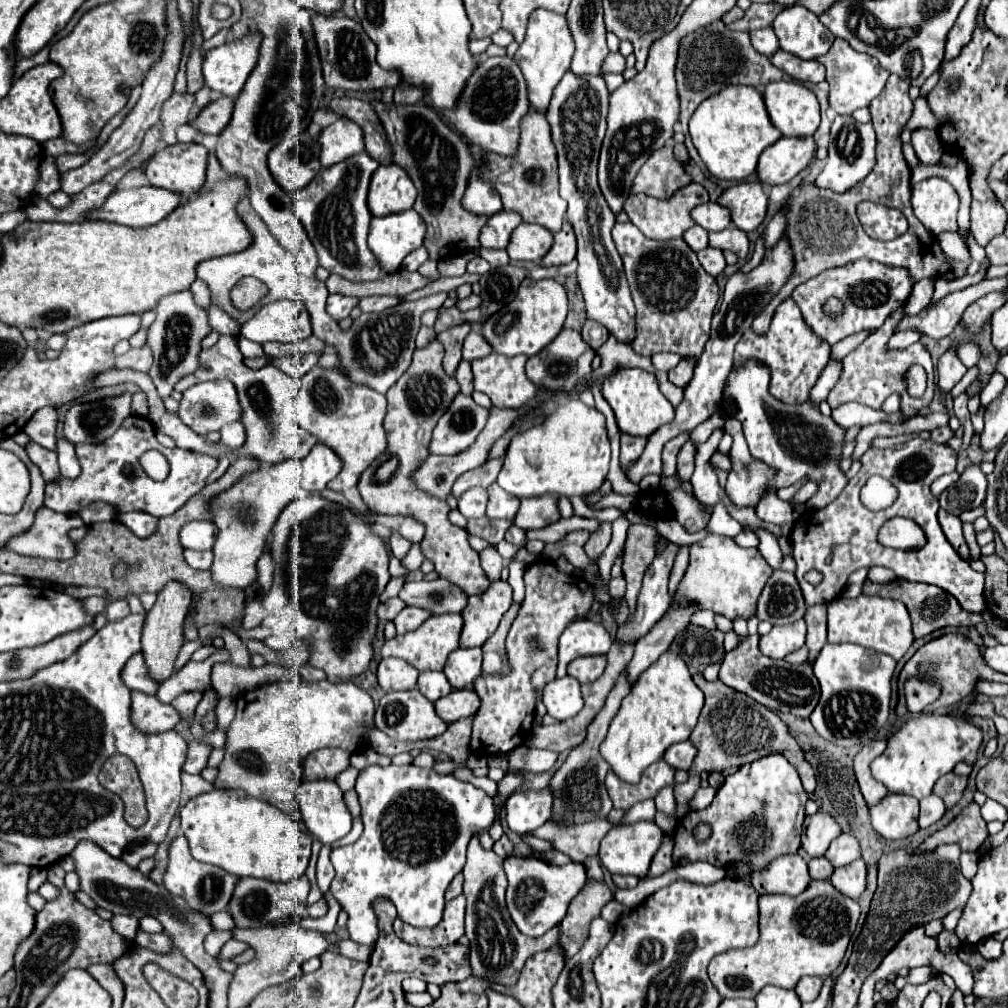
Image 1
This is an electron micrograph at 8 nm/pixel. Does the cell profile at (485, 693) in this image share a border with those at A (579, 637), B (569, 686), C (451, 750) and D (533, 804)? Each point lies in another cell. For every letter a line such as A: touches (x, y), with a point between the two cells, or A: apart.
A: touches (557, 645)
B: touches (547, 683)
C: touches (470, 734)
D: apart

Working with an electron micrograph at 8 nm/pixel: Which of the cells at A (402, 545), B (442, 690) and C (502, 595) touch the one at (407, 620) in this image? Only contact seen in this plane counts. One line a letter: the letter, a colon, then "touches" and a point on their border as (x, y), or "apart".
A: apart
B: apart
C: apart

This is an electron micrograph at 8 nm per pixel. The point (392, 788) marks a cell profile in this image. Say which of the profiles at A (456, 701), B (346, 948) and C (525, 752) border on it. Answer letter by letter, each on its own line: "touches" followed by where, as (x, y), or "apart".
A: apart
B: touches (360, 943)
C: apart

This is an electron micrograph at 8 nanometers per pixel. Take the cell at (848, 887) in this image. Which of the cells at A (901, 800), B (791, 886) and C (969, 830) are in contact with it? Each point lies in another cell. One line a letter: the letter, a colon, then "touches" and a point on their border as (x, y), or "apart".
A: apart
B: apart
C: apart

